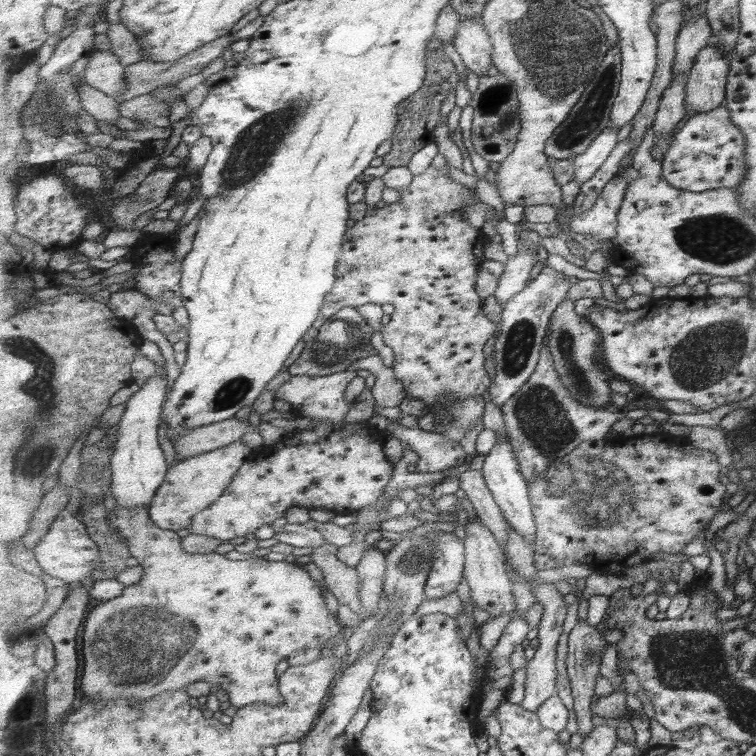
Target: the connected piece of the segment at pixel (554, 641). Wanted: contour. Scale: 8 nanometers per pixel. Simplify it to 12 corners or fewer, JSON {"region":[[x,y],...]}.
{"region":[[555,583],[532,588],[545,607],[519,705],[537,713],[557,694],[557,644],[568,606]]}

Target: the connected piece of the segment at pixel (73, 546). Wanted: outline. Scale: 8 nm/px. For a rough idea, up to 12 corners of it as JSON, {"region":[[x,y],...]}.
{"region":[[71,510],[34,554],[66,584],[92,577],[99,545]]}

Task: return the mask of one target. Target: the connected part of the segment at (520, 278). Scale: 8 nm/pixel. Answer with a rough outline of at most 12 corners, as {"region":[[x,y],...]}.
{"region":[[534,246],[518,248],[494,294],[504,306],[527,288]]}

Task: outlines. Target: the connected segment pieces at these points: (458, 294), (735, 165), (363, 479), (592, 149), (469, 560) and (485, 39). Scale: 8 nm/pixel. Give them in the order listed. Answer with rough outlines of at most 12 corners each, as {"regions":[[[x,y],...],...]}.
{"regions":[[[431,164],[346,232],[339,308],[392,304],[430,412],[492,385],[473,187]],[[724,104],[672,138],[663,176],[681,190],[737,191],[746,141]],[[349,368],[277,399],[320,424],[247,460],[190,532],[228,542],[289,508],[385,502],[395,466],[368,424],[343,436]],[[607,128],[574,158],[576,180],[591,180],[618,146],[619,130]],[[477,517],[466,524],[464,576],[489,621],[517,602],[506,554]],[[482,17],[461,19],[454,46],[479,78],[494,63]]]}

